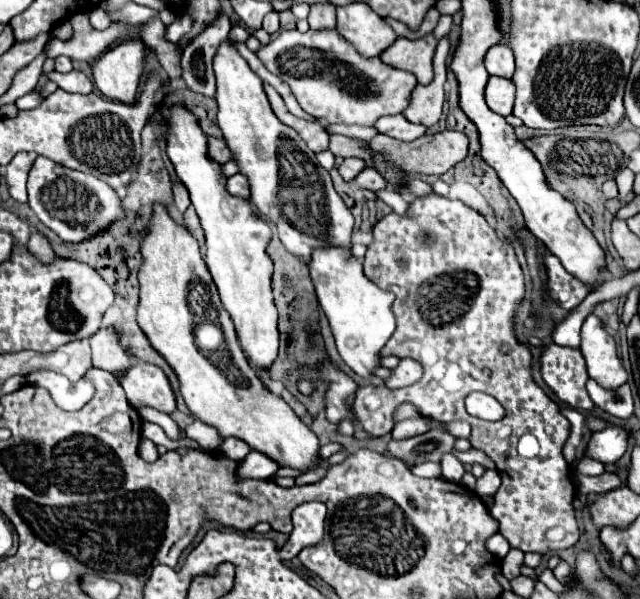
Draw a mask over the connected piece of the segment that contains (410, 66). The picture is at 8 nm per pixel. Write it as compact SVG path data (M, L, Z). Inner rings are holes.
M433 33L425 35L417 41L399 37L389 49L385 49L381 53L381 61L391 67L413 73L419 83L431 83L431 79L433 79L431 61L433 61L435 47L437 47L437 41L435 41Z

